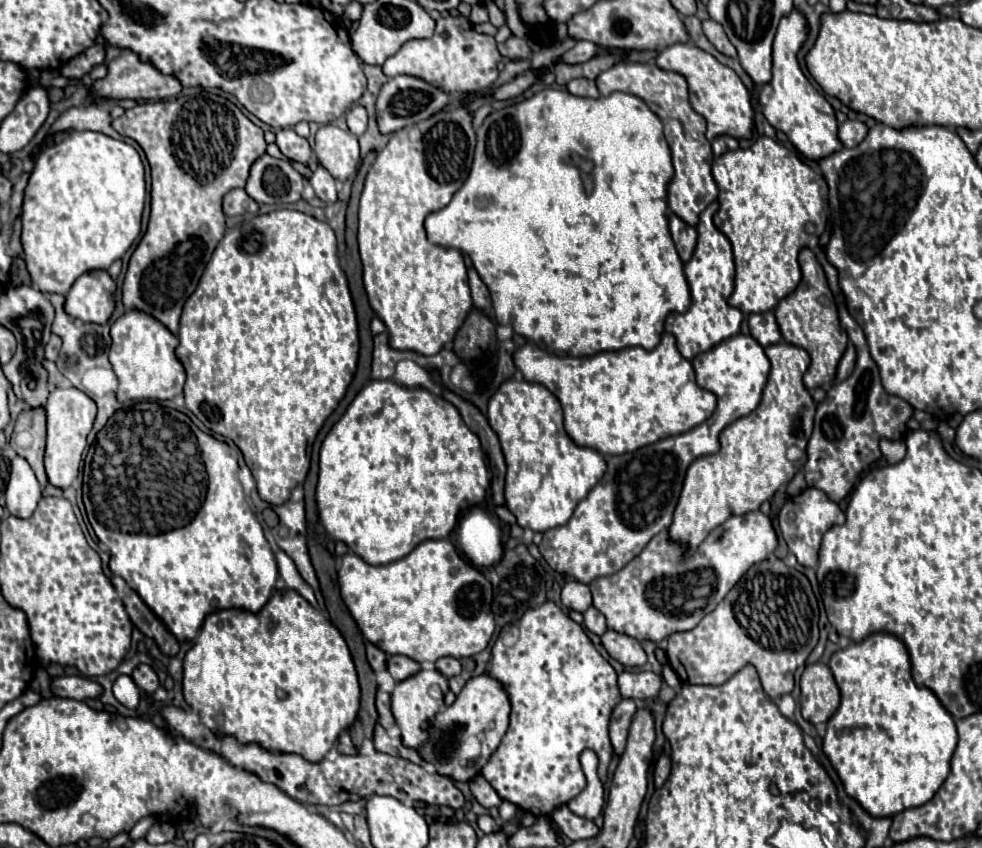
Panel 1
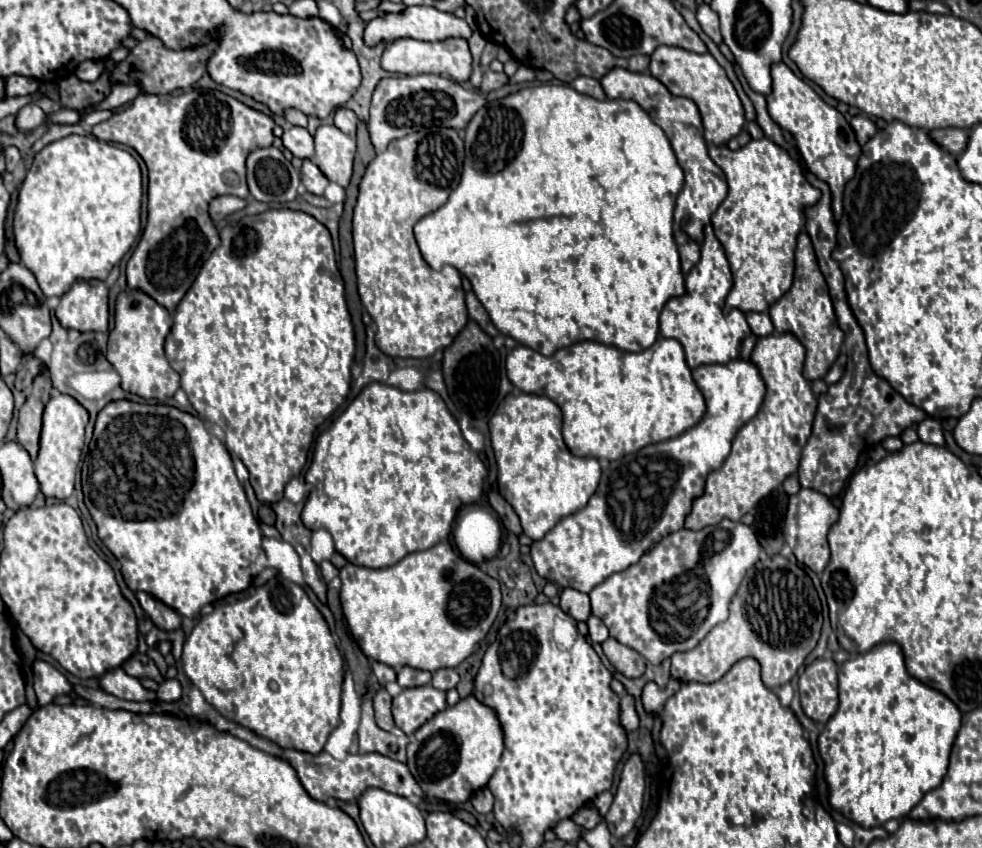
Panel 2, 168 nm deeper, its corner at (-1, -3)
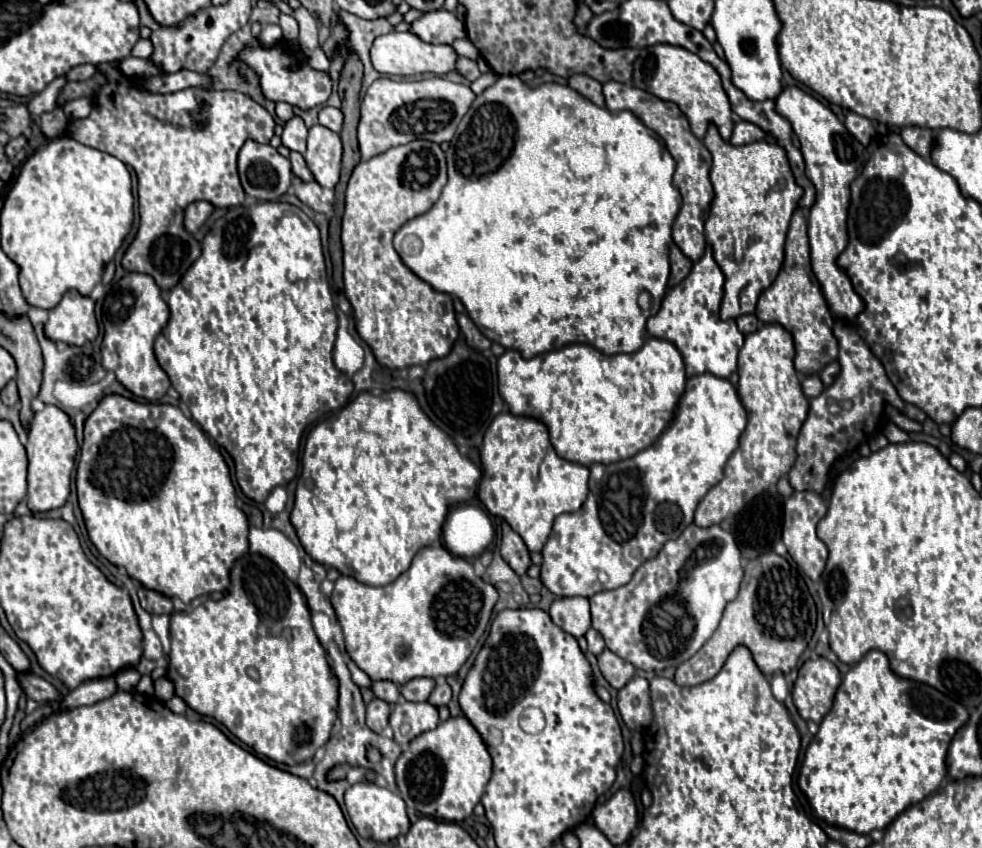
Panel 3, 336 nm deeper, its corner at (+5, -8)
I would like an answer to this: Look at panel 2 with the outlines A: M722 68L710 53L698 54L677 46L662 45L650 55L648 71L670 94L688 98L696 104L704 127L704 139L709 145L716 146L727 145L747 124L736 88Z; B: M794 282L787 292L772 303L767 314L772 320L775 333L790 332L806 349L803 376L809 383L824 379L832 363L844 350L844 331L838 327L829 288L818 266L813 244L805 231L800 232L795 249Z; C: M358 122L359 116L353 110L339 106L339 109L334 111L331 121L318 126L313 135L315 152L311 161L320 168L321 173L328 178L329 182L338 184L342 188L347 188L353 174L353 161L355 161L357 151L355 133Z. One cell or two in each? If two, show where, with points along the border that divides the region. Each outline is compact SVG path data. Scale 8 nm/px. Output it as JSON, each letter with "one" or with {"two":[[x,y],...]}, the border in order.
{"A":"one","B":"one","C":{"two":[[330,121],[342,131],[354,137]]}}

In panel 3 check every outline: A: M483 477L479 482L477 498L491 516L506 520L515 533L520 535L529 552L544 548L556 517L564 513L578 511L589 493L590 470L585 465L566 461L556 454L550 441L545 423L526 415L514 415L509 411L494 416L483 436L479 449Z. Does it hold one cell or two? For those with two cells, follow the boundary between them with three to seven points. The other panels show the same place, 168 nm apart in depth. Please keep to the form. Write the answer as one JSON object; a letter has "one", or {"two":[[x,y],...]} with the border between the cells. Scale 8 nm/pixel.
{"A":"one"}

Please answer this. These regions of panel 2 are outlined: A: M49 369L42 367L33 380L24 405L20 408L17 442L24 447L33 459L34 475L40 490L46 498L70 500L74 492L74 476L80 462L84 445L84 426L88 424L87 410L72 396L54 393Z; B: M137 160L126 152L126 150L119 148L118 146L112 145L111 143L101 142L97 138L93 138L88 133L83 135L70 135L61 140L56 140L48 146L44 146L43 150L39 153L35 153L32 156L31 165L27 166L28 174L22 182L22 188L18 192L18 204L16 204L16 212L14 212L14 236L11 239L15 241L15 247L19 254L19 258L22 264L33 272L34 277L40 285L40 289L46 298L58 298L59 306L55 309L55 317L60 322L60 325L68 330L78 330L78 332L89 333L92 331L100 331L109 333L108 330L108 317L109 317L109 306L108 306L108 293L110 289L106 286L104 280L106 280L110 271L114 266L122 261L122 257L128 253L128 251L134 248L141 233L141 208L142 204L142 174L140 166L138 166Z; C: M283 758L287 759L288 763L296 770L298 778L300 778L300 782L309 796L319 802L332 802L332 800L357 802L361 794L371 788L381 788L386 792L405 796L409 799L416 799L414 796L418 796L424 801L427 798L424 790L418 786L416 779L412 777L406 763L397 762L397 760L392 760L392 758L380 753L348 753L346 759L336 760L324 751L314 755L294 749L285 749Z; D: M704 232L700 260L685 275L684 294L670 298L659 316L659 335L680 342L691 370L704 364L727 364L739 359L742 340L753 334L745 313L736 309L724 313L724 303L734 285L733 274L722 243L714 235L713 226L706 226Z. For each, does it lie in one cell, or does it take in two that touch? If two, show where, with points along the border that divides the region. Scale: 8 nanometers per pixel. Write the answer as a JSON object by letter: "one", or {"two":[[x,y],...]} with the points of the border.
{"A":{"two":[[52,393],[43,407],[38,449],[33,458]]},"B":{"two":[[103,281],[95,278],[78,279],[59,299]]},"C":"one","D":"one"}

